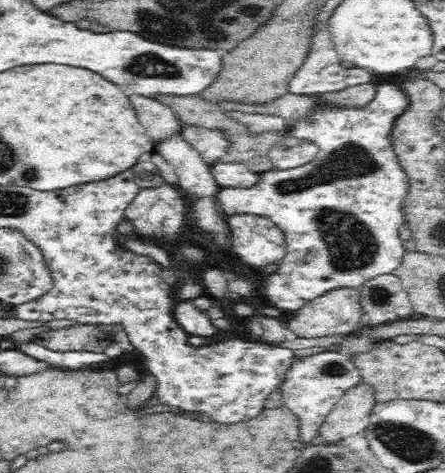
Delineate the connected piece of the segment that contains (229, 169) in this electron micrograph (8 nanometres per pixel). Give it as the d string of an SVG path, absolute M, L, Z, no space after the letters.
M221 163L212 165L210 172L222 188L252 188L260 180L260 174L253 173L247 166L239 163Z

